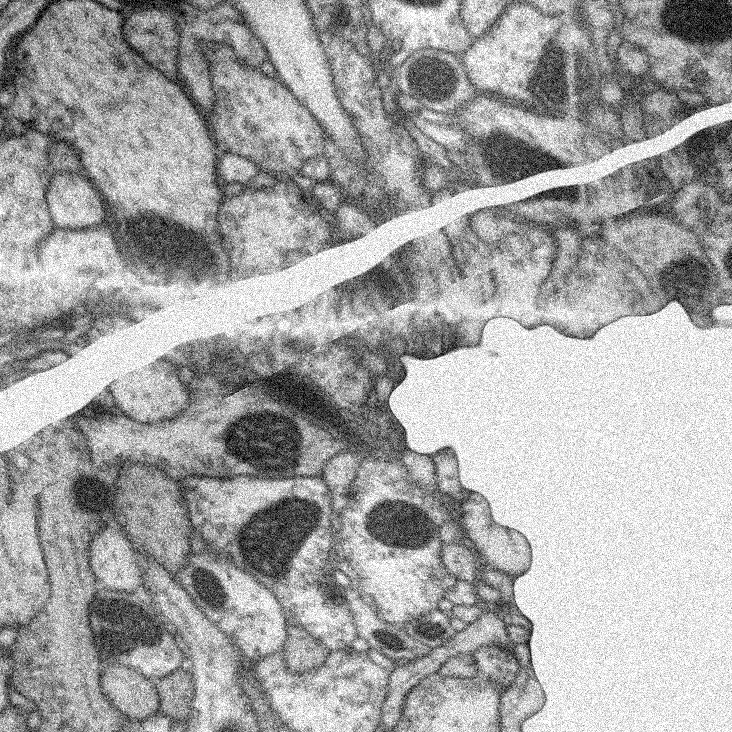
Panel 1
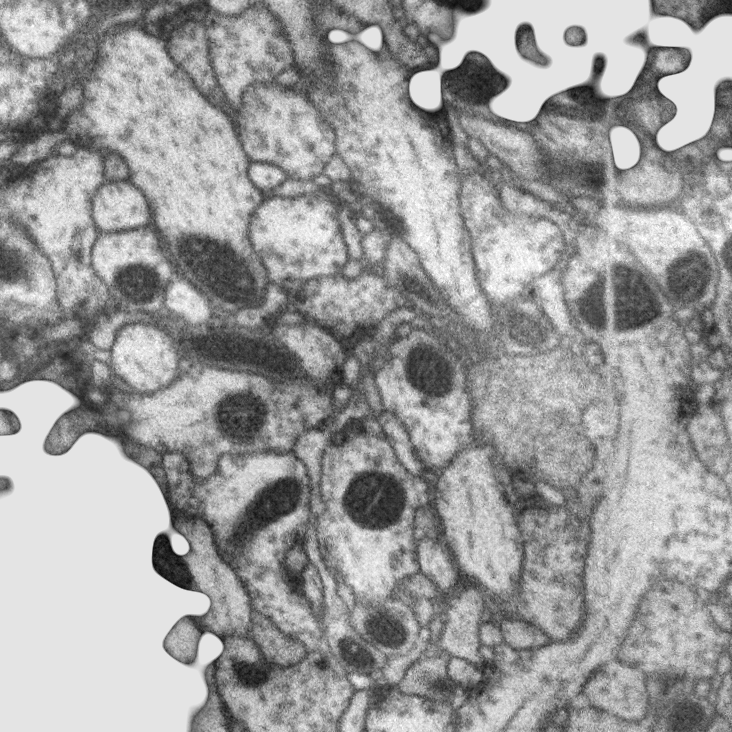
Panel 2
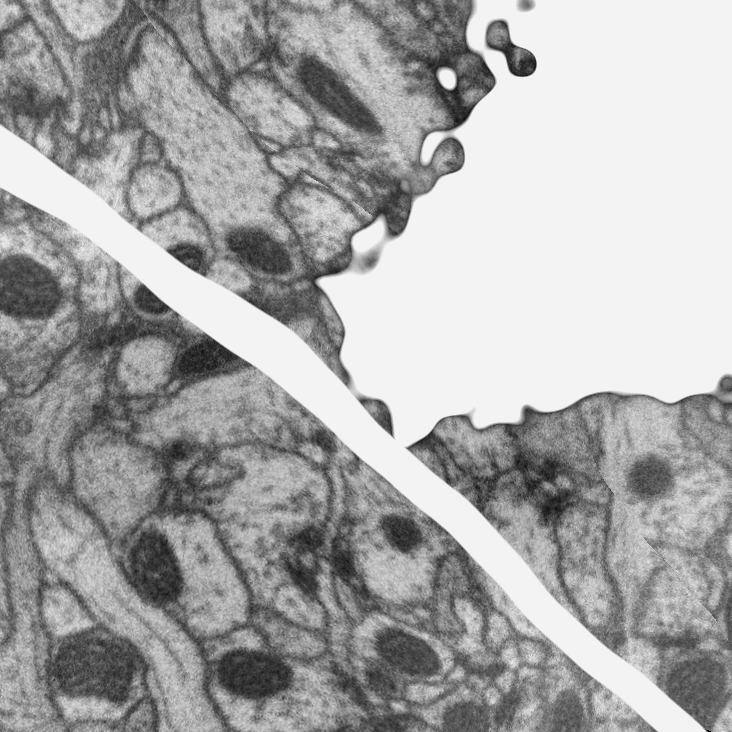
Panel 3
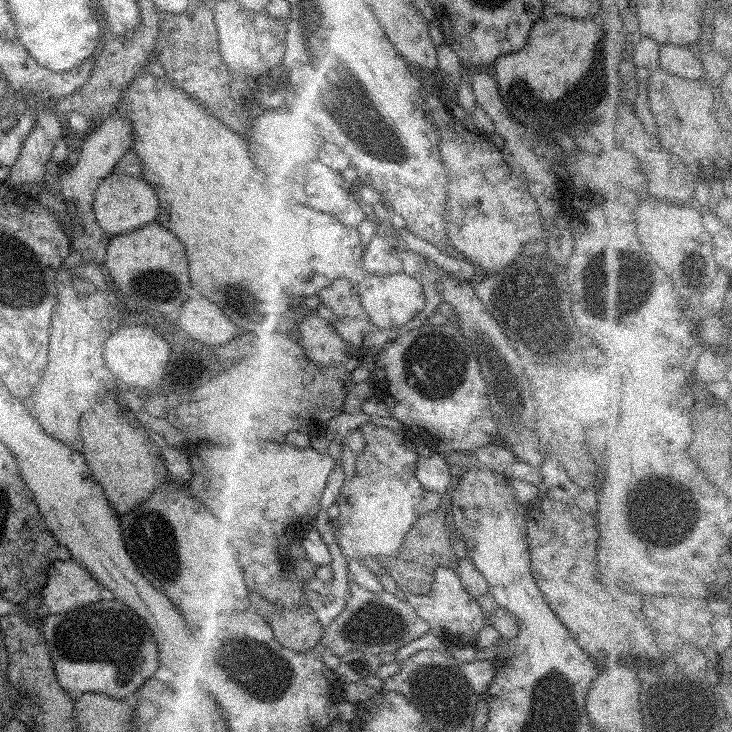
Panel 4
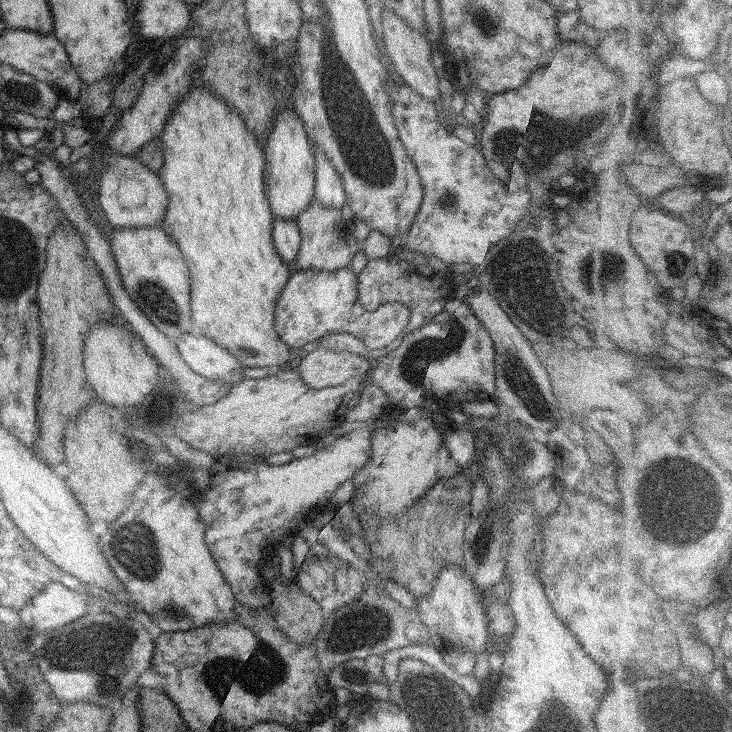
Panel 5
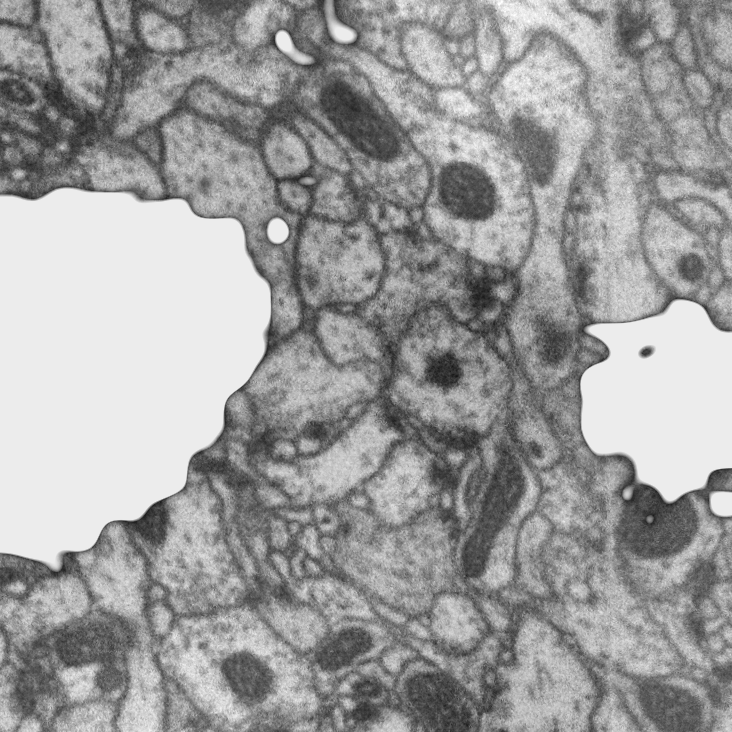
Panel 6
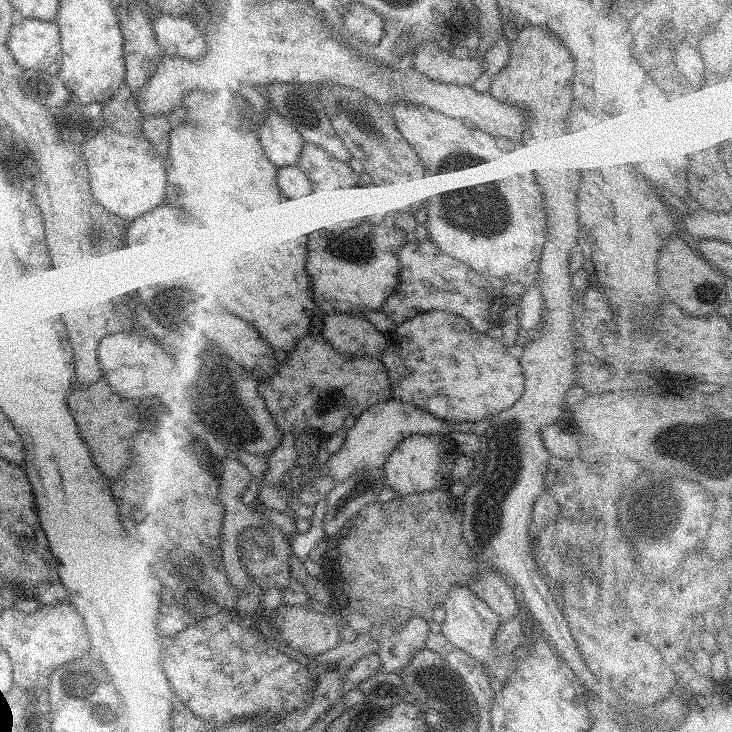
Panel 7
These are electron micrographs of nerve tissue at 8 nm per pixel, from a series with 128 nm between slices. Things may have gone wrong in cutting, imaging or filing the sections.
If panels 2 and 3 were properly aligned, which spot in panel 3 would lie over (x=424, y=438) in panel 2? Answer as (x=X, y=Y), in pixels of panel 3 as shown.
(x=461, y=450)

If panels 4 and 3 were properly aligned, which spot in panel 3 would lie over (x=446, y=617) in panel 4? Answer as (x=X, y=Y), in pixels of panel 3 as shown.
(x=474, y=655)

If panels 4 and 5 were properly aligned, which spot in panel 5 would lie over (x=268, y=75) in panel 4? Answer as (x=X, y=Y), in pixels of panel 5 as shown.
(x=283, y=54)

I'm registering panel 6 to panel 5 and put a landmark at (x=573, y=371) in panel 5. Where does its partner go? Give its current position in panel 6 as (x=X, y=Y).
(x=571, y=405)

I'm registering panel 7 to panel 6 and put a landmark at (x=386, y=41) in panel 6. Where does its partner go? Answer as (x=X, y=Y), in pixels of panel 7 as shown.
(x=386, y=39)

